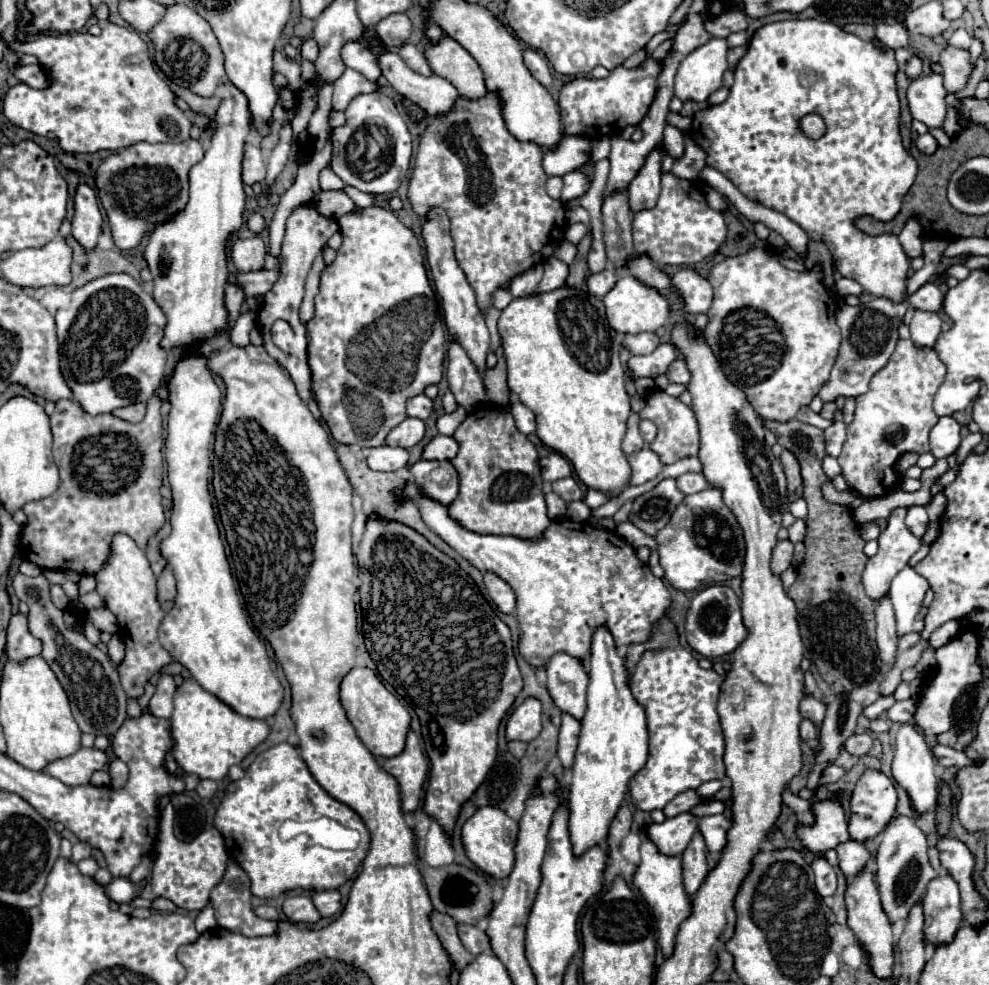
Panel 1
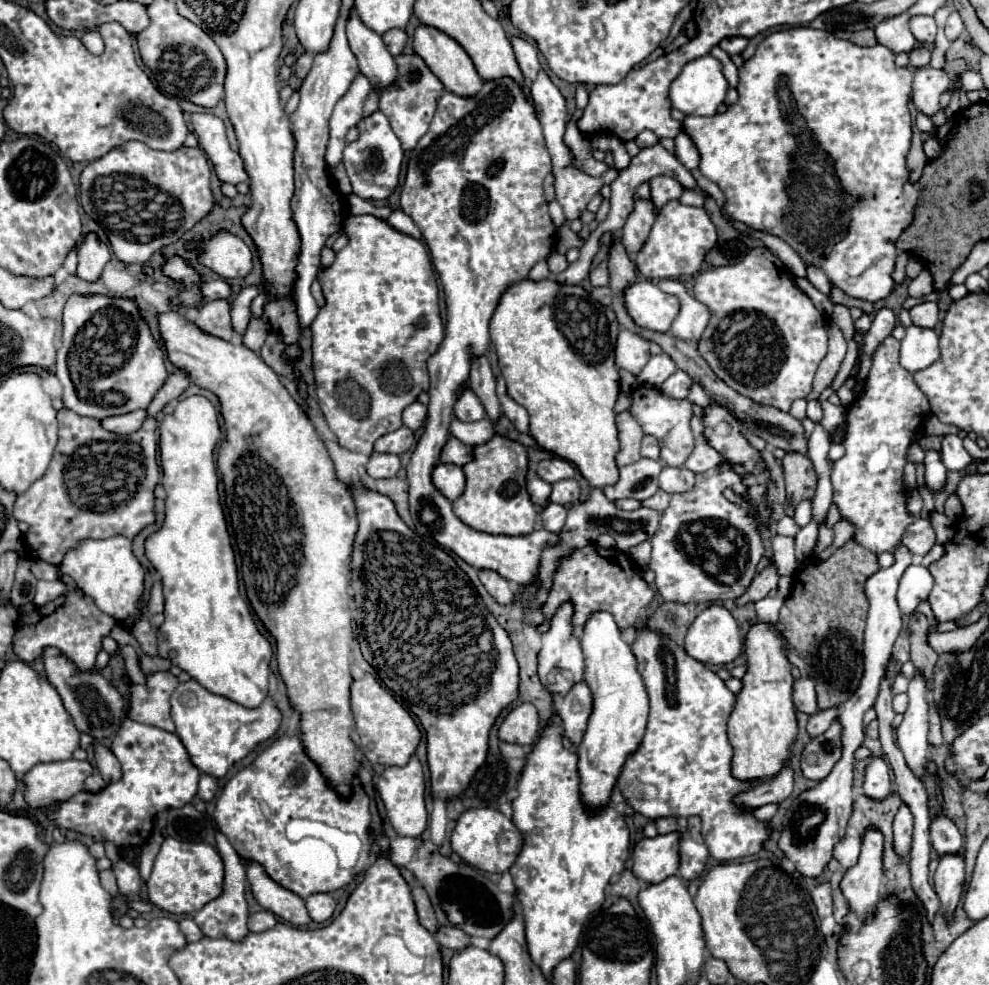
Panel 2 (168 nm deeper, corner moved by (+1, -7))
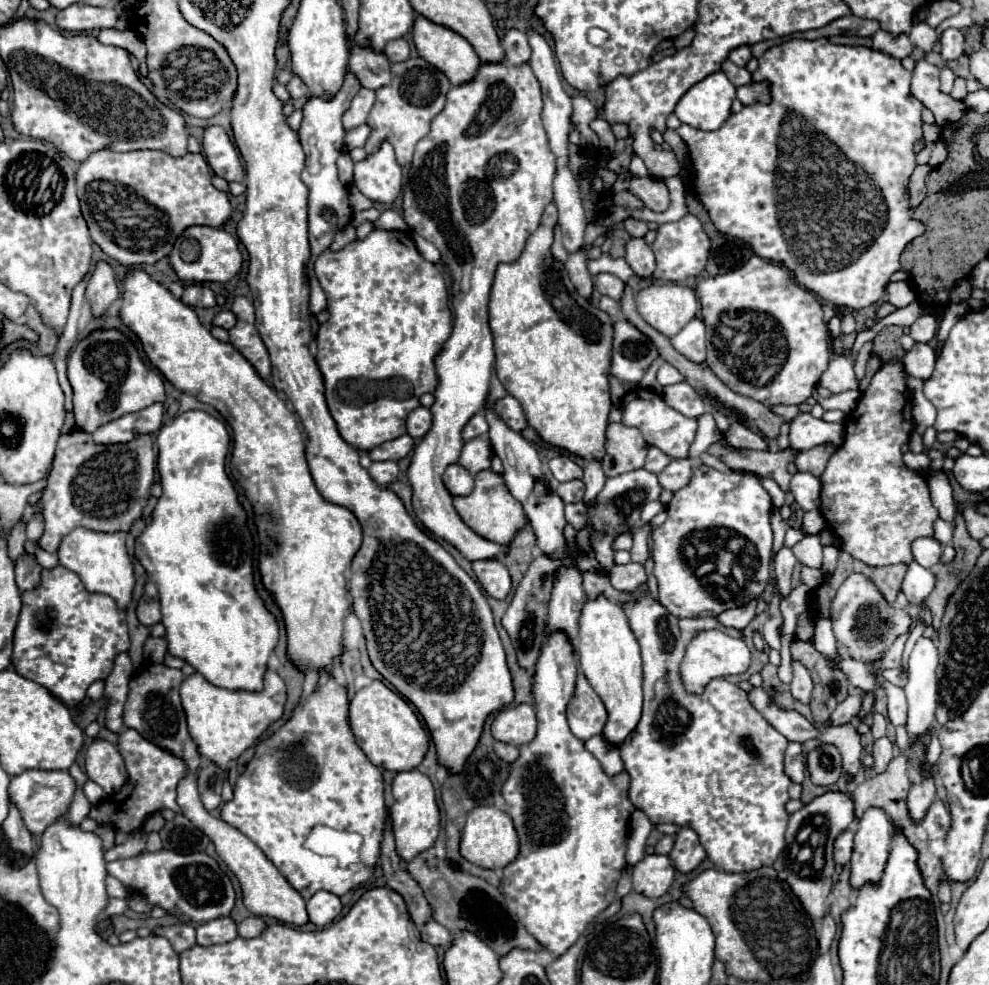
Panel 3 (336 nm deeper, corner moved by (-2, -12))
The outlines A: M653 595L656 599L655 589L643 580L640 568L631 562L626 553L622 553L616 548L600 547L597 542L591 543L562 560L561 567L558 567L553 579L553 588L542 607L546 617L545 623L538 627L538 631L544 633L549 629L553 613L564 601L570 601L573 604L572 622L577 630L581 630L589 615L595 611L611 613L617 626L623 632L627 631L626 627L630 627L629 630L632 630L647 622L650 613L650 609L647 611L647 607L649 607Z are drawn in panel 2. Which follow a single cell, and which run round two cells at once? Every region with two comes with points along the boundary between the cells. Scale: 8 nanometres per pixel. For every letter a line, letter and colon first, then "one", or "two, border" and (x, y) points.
A: one

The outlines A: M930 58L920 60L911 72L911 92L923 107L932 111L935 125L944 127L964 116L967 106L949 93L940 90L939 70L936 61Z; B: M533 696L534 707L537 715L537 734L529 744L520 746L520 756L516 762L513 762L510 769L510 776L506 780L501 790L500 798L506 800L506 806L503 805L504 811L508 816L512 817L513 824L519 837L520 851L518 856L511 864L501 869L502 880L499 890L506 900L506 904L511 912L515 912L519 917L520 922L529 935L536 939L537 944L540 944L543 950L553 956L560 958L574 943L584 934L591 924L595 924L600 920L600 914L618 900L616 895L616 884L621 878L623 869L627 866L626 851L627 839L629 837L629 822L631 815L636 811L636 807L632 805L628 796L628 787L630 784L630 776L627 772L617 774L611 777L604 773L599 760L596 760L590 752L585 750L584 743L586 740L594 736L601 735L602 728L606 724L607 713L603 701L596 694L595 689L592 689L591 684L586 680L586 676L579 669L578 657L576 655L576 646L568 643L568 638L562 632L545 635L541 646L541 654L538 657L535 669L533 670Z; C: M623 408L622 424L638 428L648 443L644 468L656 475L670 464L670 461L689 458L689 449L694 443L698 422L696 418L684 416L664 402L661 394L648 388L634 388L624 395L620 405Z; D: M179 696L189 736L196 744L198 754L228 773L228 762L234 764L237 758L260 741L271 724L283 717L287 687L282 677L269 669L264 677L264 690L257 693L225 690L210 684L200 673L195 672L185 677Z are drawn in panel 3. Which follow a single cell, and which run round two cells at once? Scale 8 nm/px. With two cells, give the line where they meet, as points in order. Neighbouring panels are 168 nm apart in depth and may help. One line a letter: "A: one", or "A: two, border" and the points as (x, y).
A: one
B: two, border (579, 669), (576, 672), (573, 693), (566, 705), (565, 716), (571, 732), (584, 741)
C: two, border (649, 446), (655, 445), (673, 458)
D: one

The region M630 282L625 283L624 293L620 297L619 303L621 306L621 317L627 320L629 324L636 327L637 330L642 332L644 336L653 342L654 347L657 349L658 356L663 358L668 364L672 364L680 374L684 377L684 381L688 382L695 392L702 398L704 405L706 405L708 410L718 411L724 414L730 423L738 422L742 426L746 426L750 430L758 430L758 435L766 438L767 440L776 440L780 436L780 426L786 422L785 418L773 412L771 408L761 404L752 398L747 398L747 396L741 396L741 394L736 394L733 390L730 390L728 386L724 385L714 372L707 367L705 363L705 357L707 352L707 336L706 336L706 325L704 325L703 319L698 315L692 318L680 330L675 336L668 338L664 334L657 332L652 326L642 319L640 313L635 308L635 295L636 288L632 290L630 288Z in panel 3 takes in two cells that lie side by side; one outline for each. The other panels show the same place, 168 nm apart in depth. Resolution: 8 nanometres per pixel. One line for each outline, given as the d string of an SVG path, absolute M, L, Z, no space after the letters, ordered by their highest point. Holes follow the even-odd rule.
M630 282L625 283L624 293L622 293L619 300L622 319L627 320L629 324L632 324L633 327L636 327L637 330L653 342L654 347L657 349L658 356L663 358L668 364L672 364L672 366L682 374L684 381L688 382L688 384L694 388L698 396L704 401L704 405L706 405L708 410L721 412L721 414L724 414L724 416L728 418L730 423L738 422L738 424L746 426L746 428L752 431L756 428L758 435L767 440L776 440L780 436L780 426L786 422L785 418L773 412L773 410L765 406L765 404L761 404L761 402L747 398L747 396L741 396L741 394L736 394L736 392L730 390L728 386L724 385L724 383L715 376L714 372L710 370L710 367L707 367L707 363L692 362L692 360L688 360L686 356L676 351L671 344L671 338L660 334L660 332L657 332L657 330L649 326L648 323L642 319L640 313L635 308L636 288L632 290L630 285Z
M698 315L692 318L675 336L671 336L671 344L676 351L692 360L705 363L707 352L706 325Z

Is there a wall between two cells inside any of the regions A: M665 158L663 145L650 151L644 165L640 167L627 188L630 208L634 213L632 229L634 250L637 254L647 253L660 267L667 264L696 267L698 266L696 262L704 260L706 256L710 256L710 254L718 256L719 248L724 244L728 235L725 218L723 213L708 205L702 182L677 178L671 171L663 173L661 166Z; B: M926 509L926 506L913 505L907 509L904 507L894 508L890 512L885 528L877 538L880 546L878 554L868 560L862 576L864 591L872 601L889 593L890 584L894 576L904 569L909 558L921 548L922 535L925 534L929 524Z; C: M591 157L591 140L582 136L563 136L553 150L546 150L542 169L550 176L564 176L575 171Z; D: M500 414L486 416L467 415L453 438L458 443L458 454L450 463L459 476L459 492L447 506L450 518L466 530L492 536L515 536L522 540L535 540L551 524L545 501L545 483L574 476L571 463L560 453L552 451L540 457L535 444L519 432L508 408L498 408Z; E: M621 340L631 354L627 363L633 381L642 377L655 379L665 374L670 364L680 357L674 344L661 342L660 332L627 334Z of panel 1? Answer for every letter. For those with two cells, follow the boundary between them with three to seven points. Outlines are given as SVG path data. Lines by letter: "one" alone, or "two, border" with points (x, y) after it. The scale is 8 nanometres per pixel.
A: two, border (663, 173), (660, 177), (660, 190), (655, 203), (651, 207), (644, 207), (634, 213)
B: two, border (907, 509), (904, 517), (905, 525), (920, 539)
C: one
D: two, border (539, 458), (540, 479), (544, 483)
E: two, border (661, 343), (651, 352), (631, 355)

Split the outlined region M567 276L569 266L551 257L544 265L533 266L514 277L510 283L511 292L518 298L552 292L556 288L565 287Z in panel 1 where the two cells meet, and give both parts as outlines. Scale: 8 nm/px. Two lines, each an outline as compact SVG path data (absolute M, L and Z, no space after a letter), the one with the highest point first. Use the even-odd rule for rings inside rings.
M549 258L543 265L543 277L531 295L552 292L556 288L565 287L567 276L569 276L569 266L558 260L558 258Z
M543 265L533 266L512 279L511 292L515 297L529 297L543 277Z

